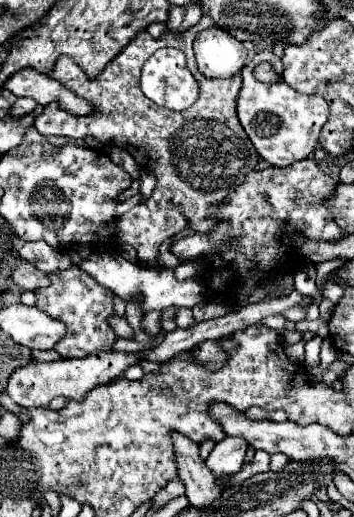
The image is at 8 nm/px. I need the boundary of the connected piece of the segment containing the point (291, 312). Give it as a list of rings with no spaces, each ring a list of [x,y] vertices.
[[[308,297],[308,303],[304,303],[304,307],[292,307],[288,311],[284,311],[284,317],[290,321],[290,323],[298,323],[298,321],[304,321],[306,319],[306,311],[308,307],[314,303],[312,297]]]

